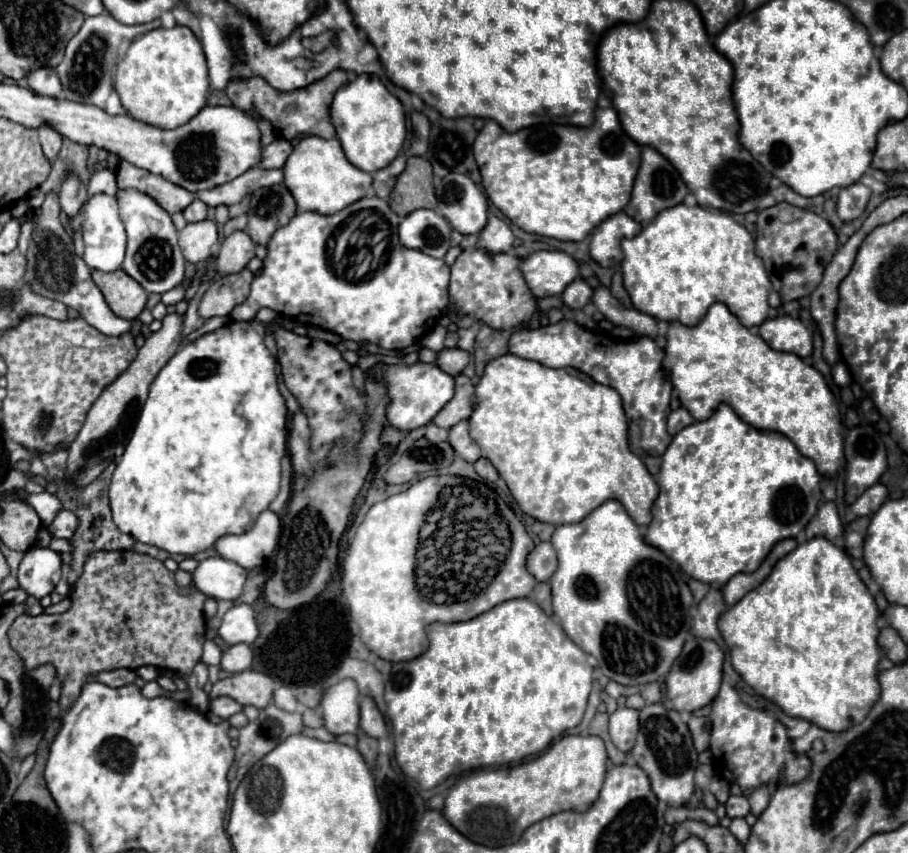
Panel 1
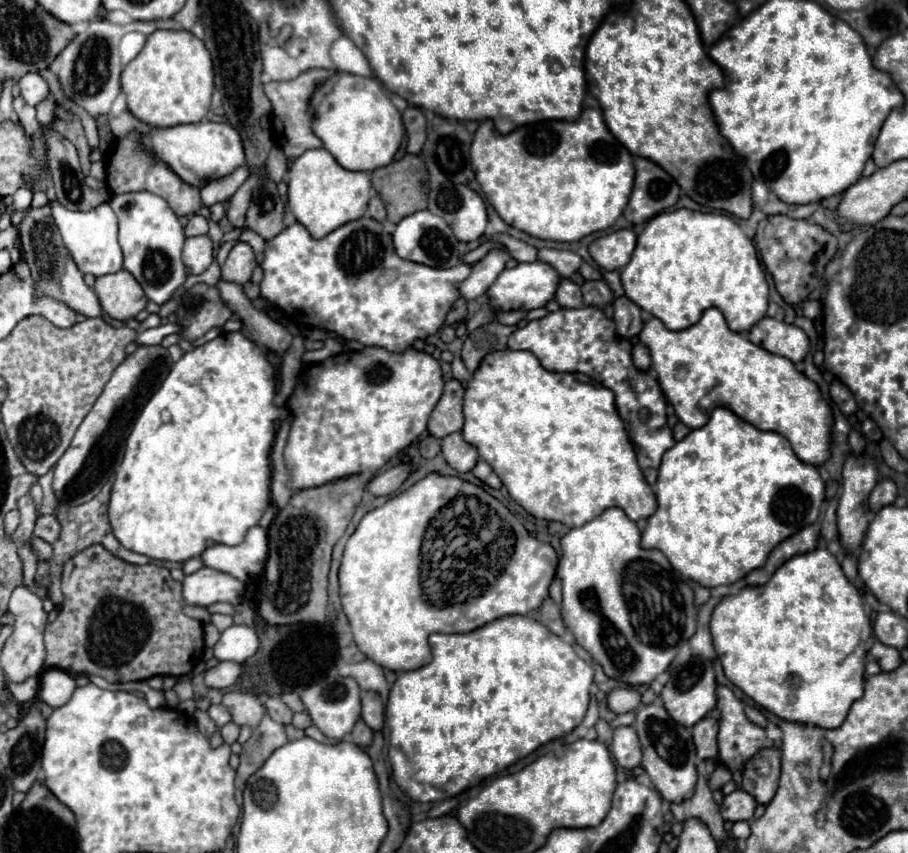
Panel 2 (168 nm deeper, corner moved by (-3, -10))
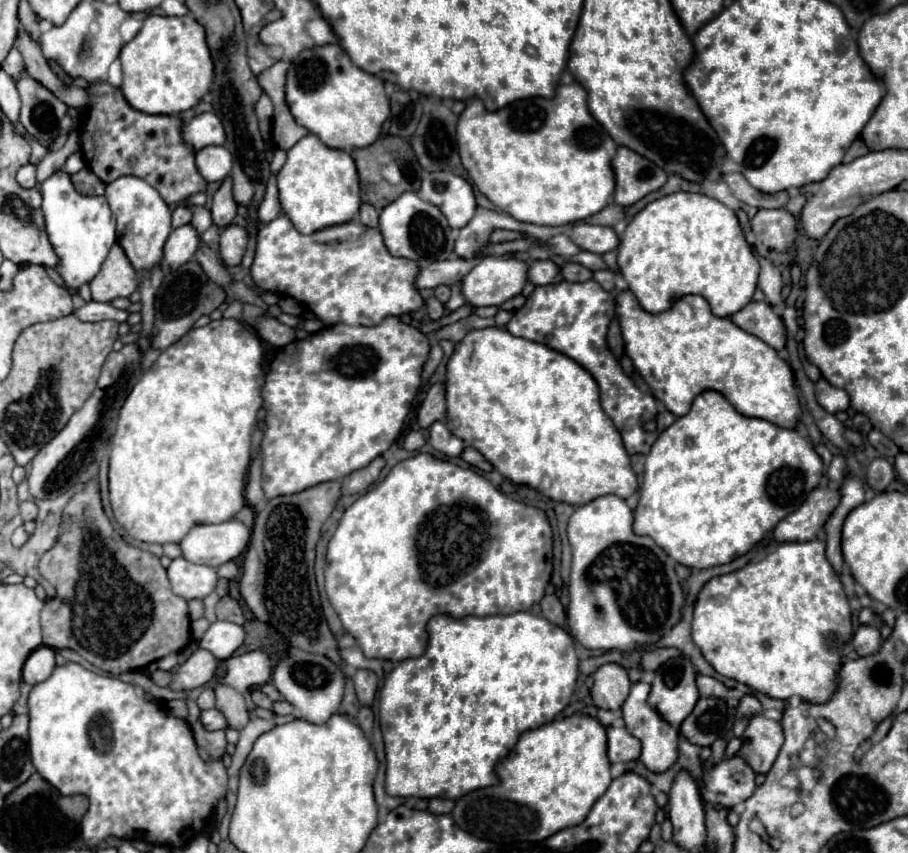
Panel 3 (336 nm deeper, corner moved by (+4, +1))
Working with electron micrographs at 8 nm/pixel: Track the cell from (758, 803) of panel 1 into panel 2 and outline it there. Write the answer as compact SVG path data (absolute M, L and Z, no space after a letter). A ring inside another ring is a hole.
M775 746L763 748L751 760L747 760L741 786L759 804L769 804L771 798L775 796L779 776L781 776L781 750Z

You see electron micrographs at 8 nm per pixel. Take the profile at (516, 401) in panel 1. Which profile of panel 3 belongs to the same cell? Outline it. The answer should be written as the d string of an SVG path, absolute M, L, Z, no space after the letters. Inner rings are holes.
M498 327L472 331L456 345L448 361L446 403L446 425L452 433L480 451L496 471L516 485L528 485L552 501L574 507L586 505L608 493L628 499L638 489L638 477L632 471L622 437L600 405L598 383L582 365L564 353L516 337Z

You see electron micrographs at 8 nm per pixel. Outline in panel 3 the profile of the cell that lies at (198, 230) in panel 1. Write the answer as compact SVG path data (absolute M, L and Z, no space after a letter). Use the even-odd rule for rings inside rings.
M182 225L174 229L164 245L164 259L162 260L161 269L165 274L169 274L188 263L196 249L200 245L200 235L192 225Z

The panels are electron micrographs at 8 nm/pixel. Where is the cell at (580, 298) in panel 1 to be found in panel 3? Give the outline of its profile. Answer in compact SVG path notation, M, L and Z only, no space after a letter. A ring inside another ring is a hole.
M532 261L532 273L530 281L534 285L552 285L560 281L560 267L554 261Z

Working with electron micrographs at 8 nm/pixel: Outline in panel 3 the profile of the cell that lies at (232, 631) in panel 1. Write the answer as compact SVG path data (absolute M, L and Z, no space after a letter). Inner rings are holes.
M216 621L200 639L200 647L214 653L218 659L228 659L244 643L244 627L230 621Z

